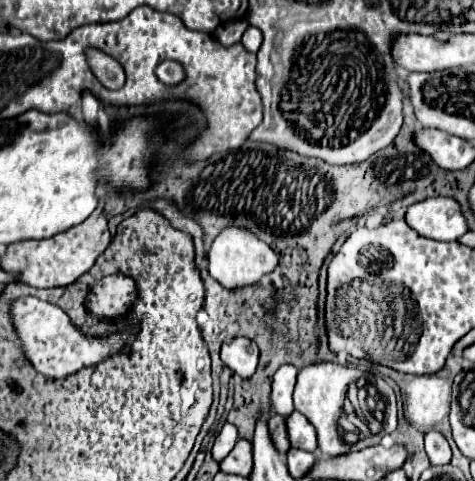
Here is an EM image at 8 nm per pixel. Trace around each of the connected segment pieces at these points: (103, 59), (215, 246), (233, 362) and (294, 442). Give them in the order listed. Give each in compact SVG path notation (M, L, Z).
M90 48L85 55L89 69L103 87L121 89L125 85L125 71L117 59L95 48Z
M229 225L225 227L211 243L209 251L209 273L223 285L229 289L237 289L237 287L251 287L257 285L259 279L267 273L273 271L273 267L277 265L277 255L273 253L273 249L263 243L261 239L257 239L257 235L253 235L251 231L243 229L243 227L235 227Z
M233 339L231 343L223 343L221 347L221 361L231 369L231 373L251 379L257 369L259 349L251 339Z
M293 411L285 419L285 427L287 427L287 437L291 447L303 449L303 451L317 449L317 435L313 431L313 425L305 419L305 415L301 415L299 411Z

